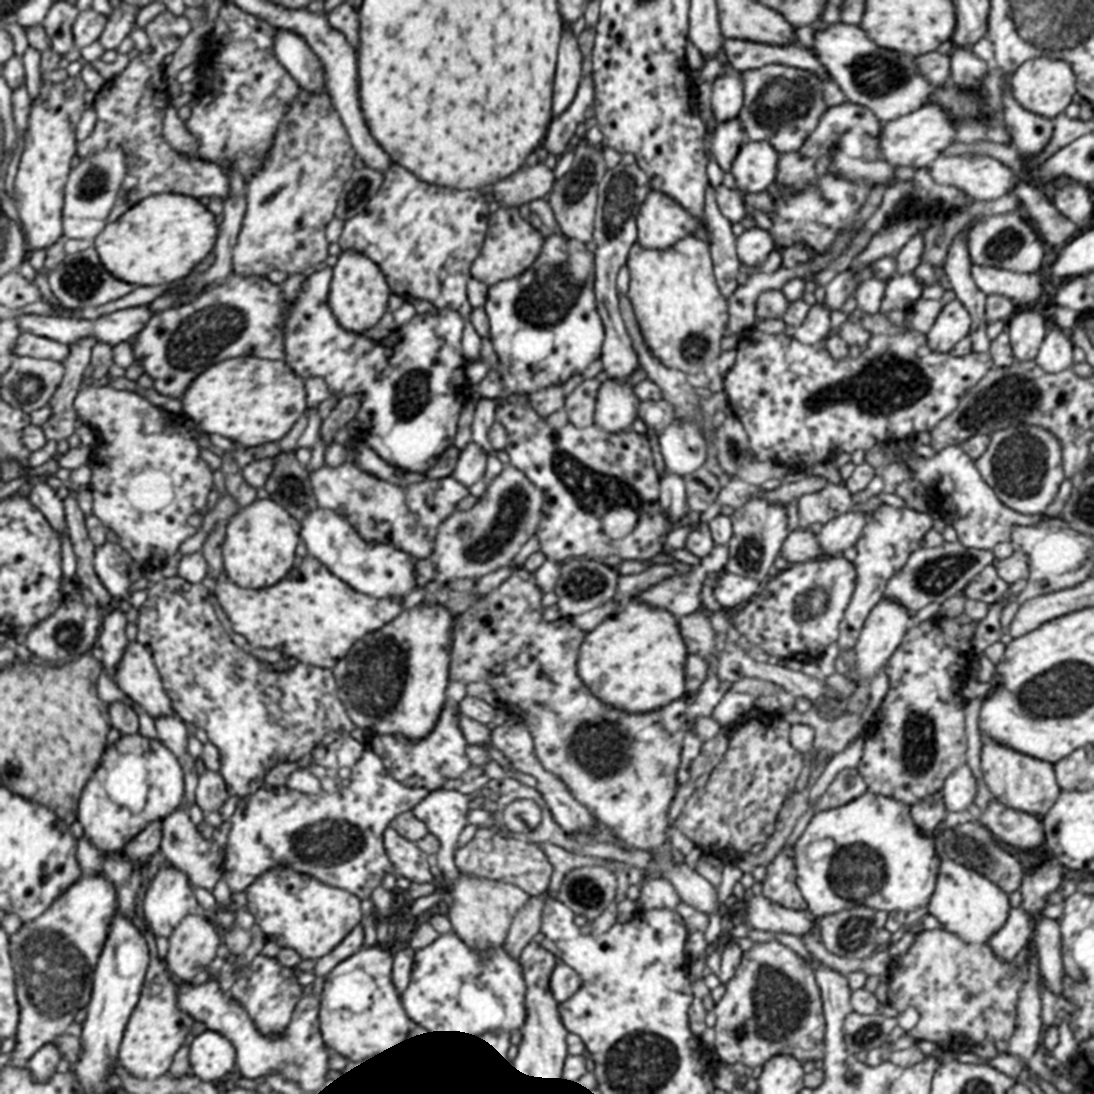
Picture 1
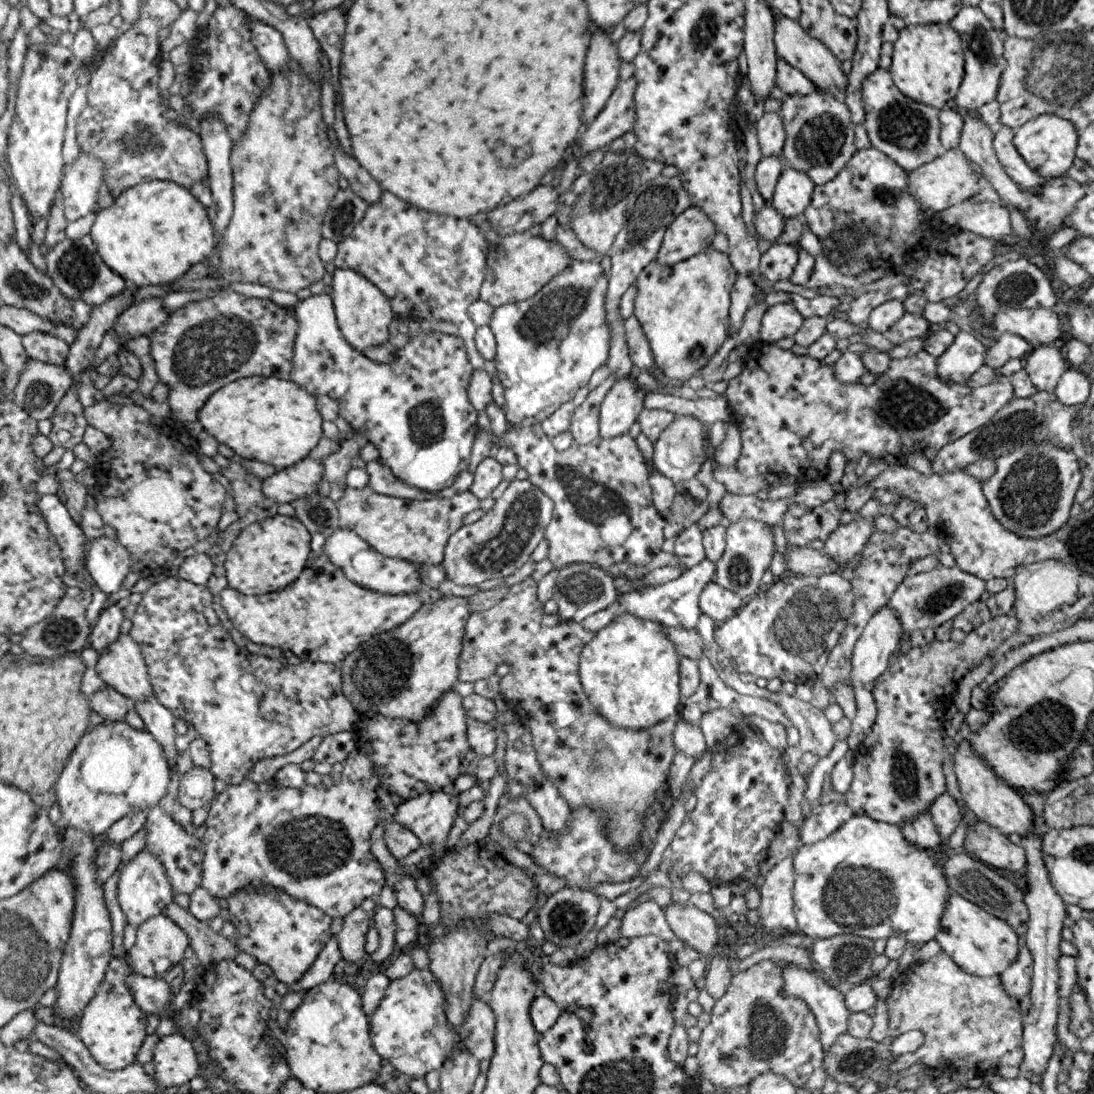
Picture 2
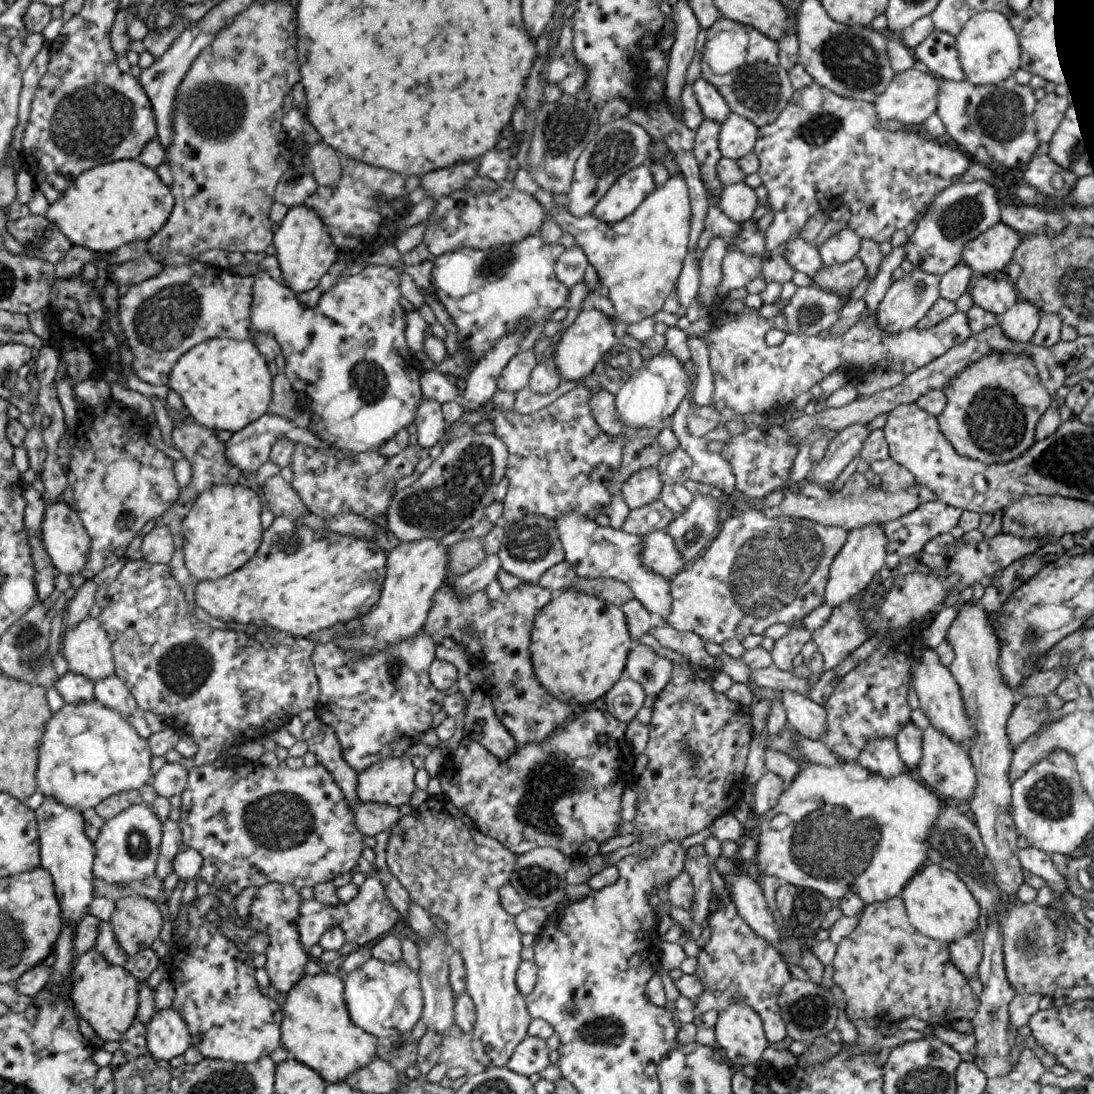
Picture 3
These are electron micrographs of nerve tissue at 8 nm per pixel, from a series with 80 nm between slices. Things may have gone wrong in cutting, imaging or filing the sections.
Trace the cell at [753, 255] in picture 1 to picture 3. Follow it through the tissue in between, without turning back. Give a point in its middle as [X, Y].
[738, 202]

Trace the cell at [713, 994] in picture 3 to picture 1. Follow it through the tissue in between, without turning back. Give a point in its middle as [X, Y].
[770, 1007]

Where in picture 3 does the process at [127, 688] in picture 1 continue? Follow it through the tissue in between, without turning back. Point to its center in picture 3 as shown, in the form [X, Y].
[88, 649]

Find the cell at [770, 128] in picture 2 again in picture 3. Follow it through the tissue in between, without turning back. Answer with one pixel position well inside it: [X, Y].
[713, 107]

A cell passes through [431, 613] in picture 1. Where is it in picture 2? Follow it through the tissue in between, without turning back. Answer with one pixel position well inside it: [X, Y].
[396, 674]

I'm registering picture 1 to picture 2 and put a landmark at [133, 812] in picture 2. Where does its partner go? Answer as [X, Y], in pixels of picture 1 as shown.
[157, 822]

